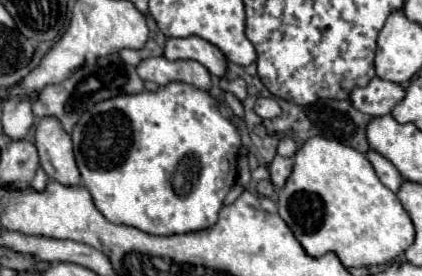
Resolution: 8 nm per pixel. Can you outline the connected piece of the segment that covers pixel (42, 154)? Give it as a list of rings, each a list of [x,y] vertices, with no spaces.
[[[53,117],[39,119],[35,133],[35,147],[39,151],[39,163],[51,181],[63,185],[79,185],[81,175],[75,165],[73,145],[69,133]]]

